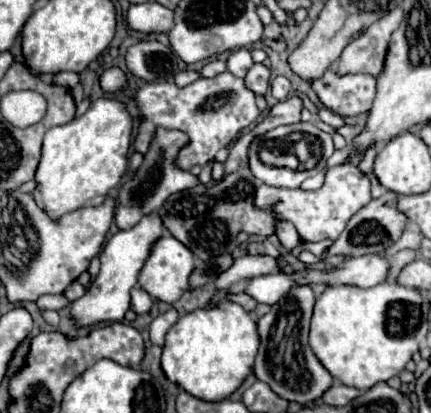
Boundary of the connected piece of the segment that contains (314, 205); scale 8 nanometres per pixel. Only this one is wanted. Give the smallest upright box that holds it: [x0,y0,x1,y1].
[256,165,370,241]

